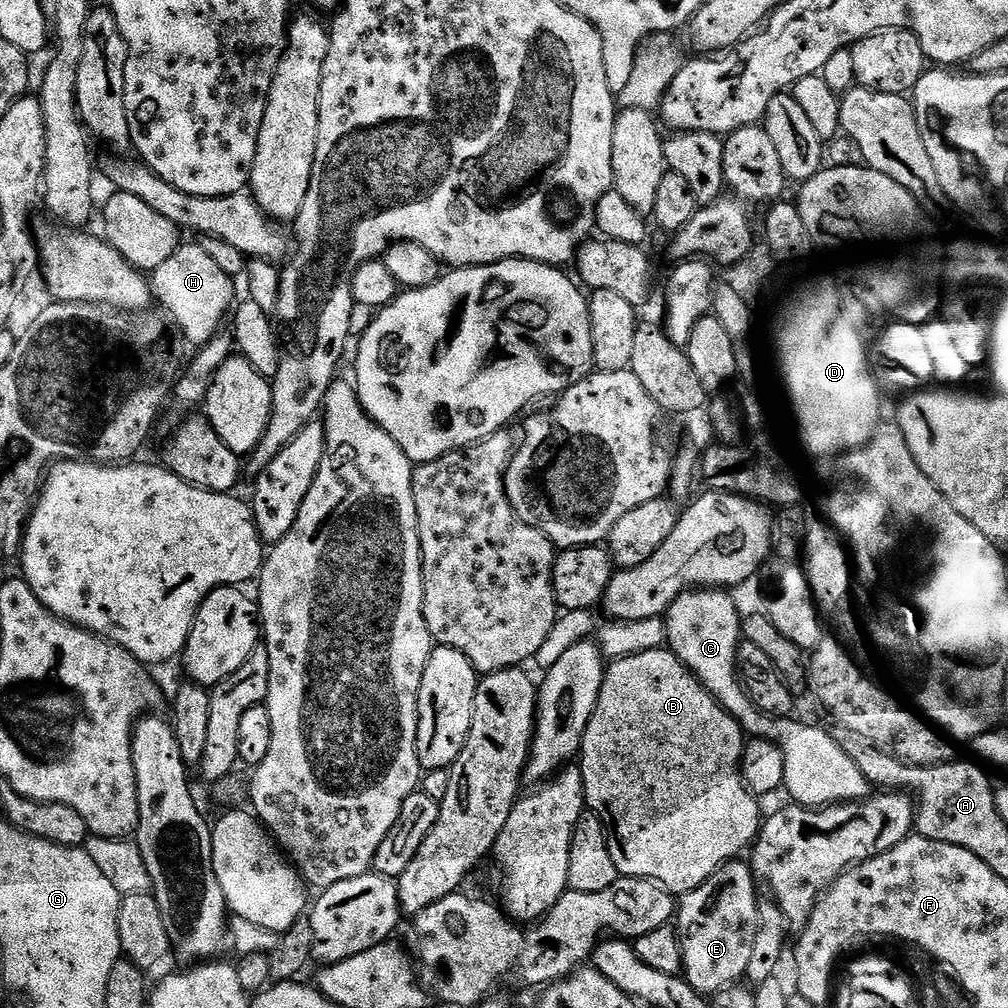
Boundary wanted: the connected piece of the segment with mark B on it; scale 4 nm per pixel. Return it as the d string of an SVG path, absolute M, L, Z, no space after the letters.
M667 647L655 648L654 650L646 650L645 652L639 652L633 656L624 656L621 660L611 661L607 665L604 673L604 681L602 682L602 690L600 691L600 697L598 698L598 706L594 710L594 714L590 718L590 722L586 726L586 734L584 735L584 742L582 745L582 755L578 760L578 767L580 773L584 775L584 799L587 807L591 811L599 814L606 821L607 827L610 829L610 839L608 845L610 846L610 854L614 858L614 866L617 873L621 877L636 877L642 880L655 881L656 884L663 886L668 892L672 894L683 894L686 892L693 892L698 886L702 886L713 876L717 870L724 867L725 864L735 861L736 856L740 851L747 849L749 845L755 841L756 837L760 835L760 826L762 823L762 815L760 816L760 804L761 801L757 797L753 796L748 791L748 787L744 785L744 779L740 777L740 759L744 757L744 745L746 743L746 733L743 728L740 727L740 723L734 719L731 714L727 712L719 702L711 696L706 689L700 685L700 680L689 670L681 660L674 655Z

